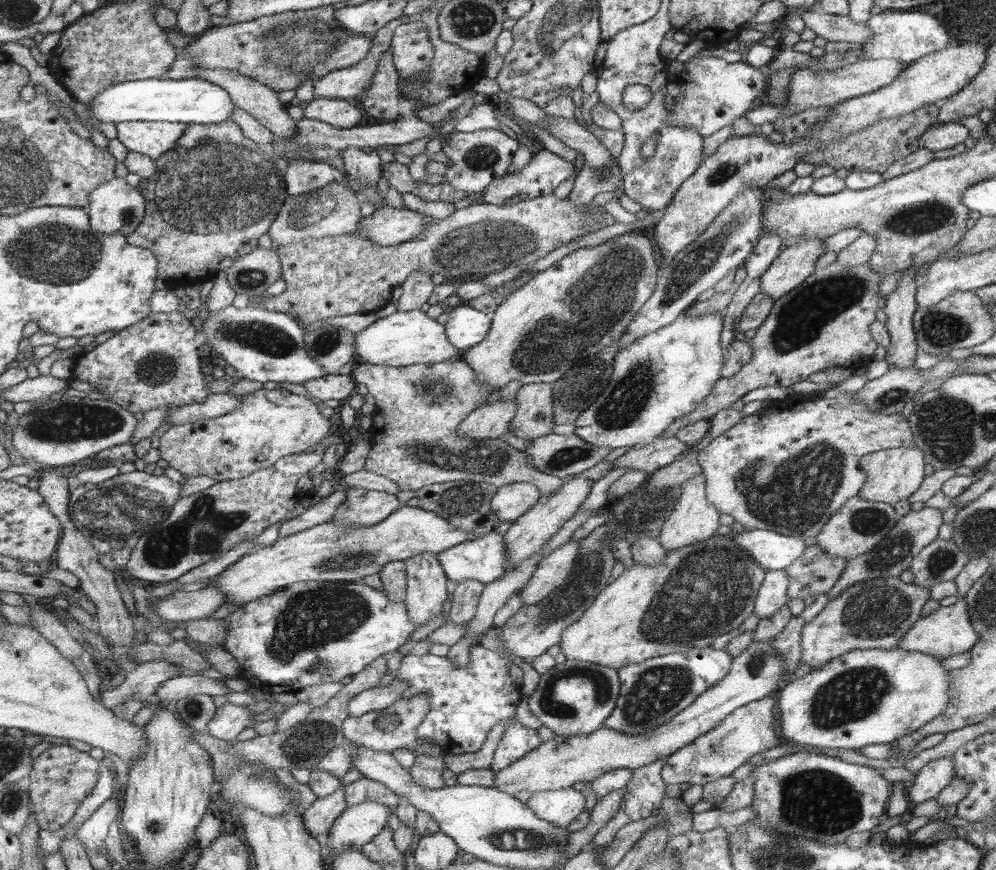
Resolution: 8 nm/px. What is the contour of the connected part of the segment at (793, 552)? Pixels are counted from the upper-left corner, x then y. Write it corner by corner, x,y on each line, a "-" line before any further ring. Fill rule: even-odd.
757,529
734,536
734,543
748,553
764,571
784,571
800,558
807,548
804,540
800,538

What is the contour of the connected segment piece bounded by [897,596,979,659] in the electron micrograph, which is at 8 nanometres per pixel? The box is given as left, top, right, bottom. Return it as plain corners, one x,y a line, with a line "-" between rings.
960,596
956,603
946,607
941,606
936,612
918,619
913,629
898,643
897,648
908,652
929,653
944,659
970,651
978,643
979,637
967,615
967,604
963,598
964,596

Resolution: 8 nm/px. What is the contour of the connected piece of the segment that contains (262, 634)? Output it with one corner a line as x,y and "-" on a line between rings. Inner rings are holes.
327,580
289,584
272,595
240,605
227,616
227,621
222,647
238,662
241,684
274,695
296,693
304,686
353,677
382,655
387,656
406,642
410,643
410,636
418,629
404,601
392,601
386,593
364,586
363,582

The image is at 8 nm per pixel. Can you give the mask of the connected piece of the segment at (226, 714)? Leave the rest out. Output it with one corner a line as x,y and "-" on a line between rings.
225,703
217,708
214,718
207,724
206,730
214,738
232,742
236,736
245,728
250,726
250,718
255,716
255,712
248,711
246,706

